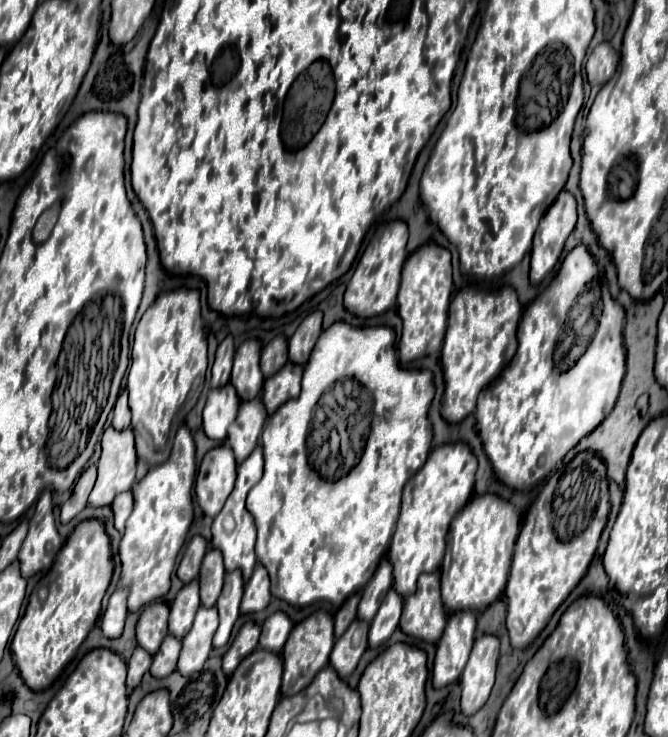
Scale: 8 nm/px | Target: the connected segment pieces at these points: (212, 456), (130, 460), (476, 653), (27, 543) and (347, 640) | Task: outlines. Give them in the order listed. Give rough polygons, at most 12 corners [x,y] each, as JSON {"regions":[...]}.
{"regions":[[[211,448],[197,470],[195,496],[217,516],[235,488],[235,456]],[[105,428],[91,506],[135,482],[133,430]],[[499,638],[475,640],[461,674],[461,710],[475,714],[489,698]],[[41,492],[19,550],[23,578],[49,570],[63,540]],[[353,620],[333,644],[339,678],[355,670],[367,648],[367,622]]]}

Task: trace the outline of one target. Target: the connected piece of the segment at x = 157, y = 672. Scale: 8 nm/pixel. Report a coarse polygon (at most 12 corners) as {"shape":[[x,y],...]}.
{"shape":[[167,634],[153,654],[151,674],[169,676],[177,666],[181,640]]}

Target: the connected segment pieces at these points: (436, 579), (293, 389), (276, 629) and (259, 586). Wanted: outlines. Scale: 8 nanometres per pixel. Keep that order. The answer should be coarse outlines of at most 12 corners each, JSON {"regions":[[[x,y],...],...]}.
{"regions":[[[439,572],[421,574],[399,628],[437,642],[447,622]],[[287,362],[263,386],[263,404],[273,414],[301,392],[303,366]],[[285,612],[261,626],[259,648],[281,652],[293,622]],[[257,564],[245,584],[241,612],[259,612],[269,604],[269,576]]]}

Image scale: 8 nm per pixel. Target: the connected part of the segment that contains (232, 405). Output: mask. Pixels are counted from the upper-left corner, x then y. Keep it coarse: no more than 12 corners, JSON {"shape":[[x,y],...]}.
{"shape":[[231,384],[209,390],[203,430],[225,440],[237,416],[237,392]]}

